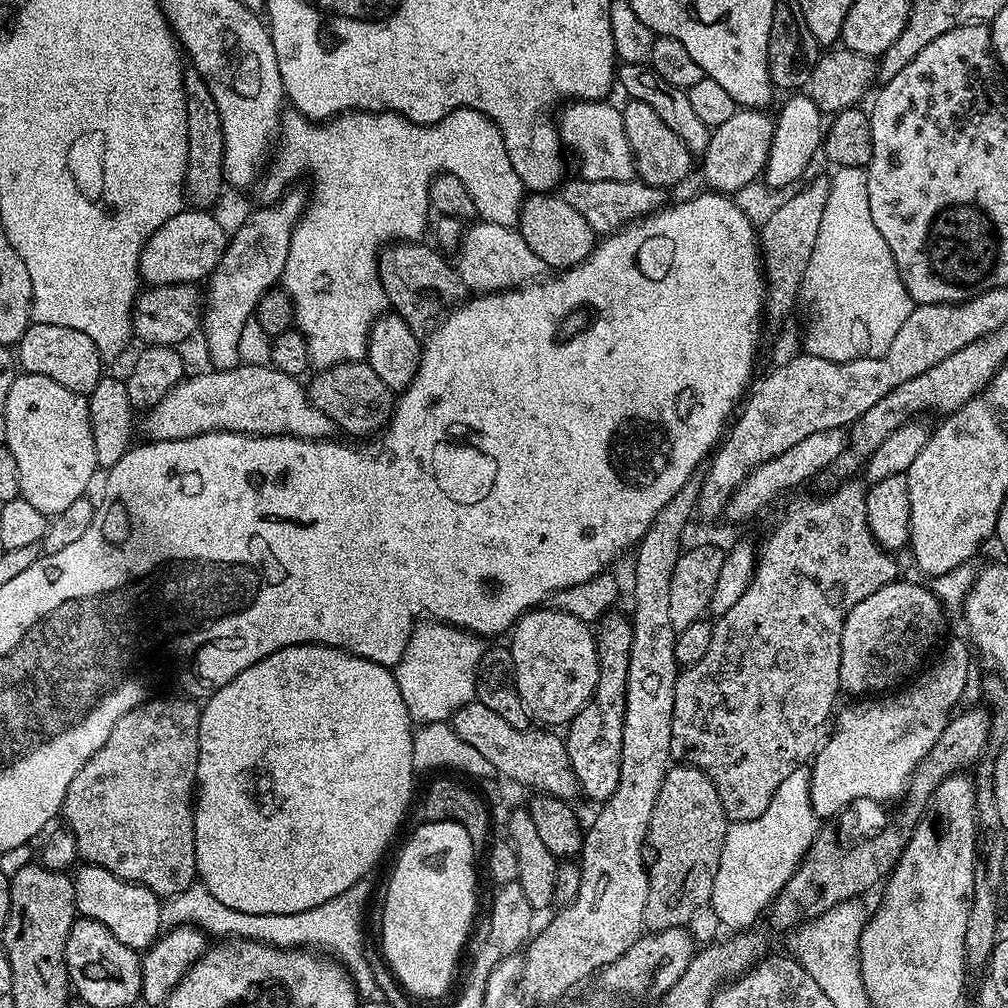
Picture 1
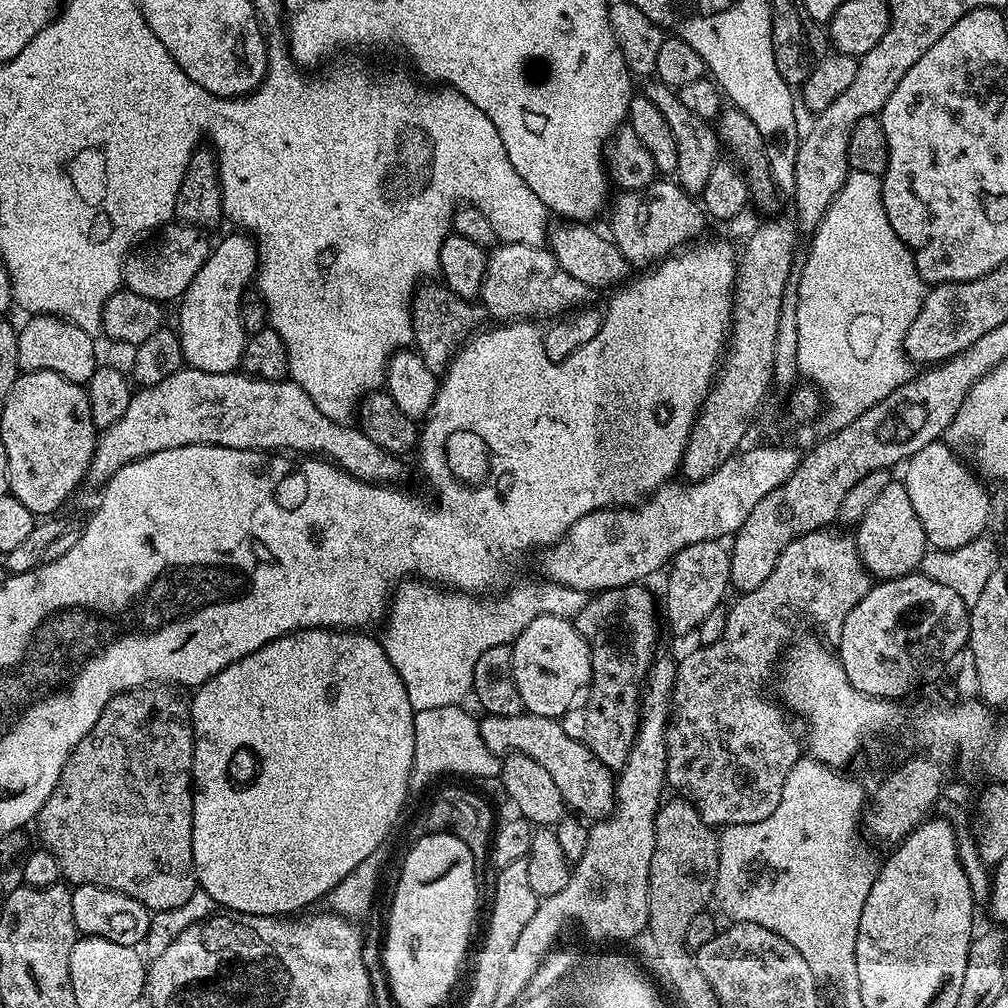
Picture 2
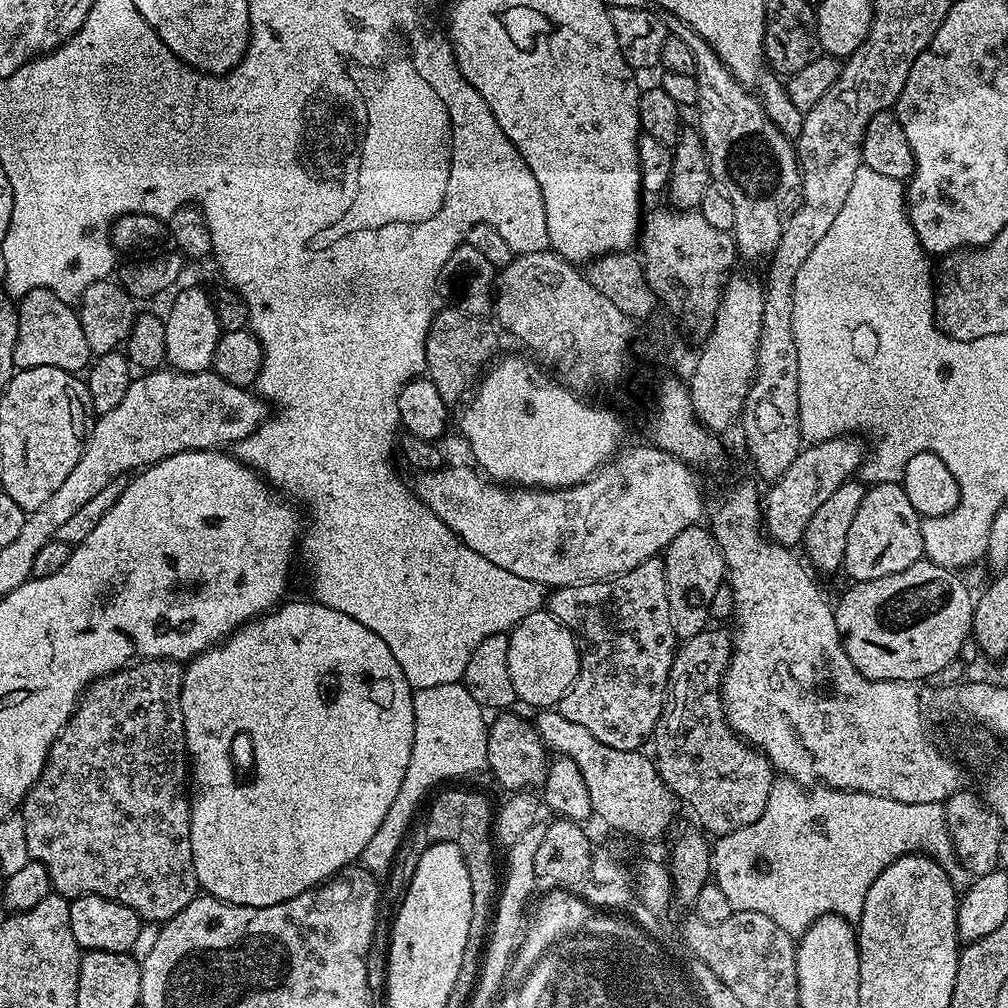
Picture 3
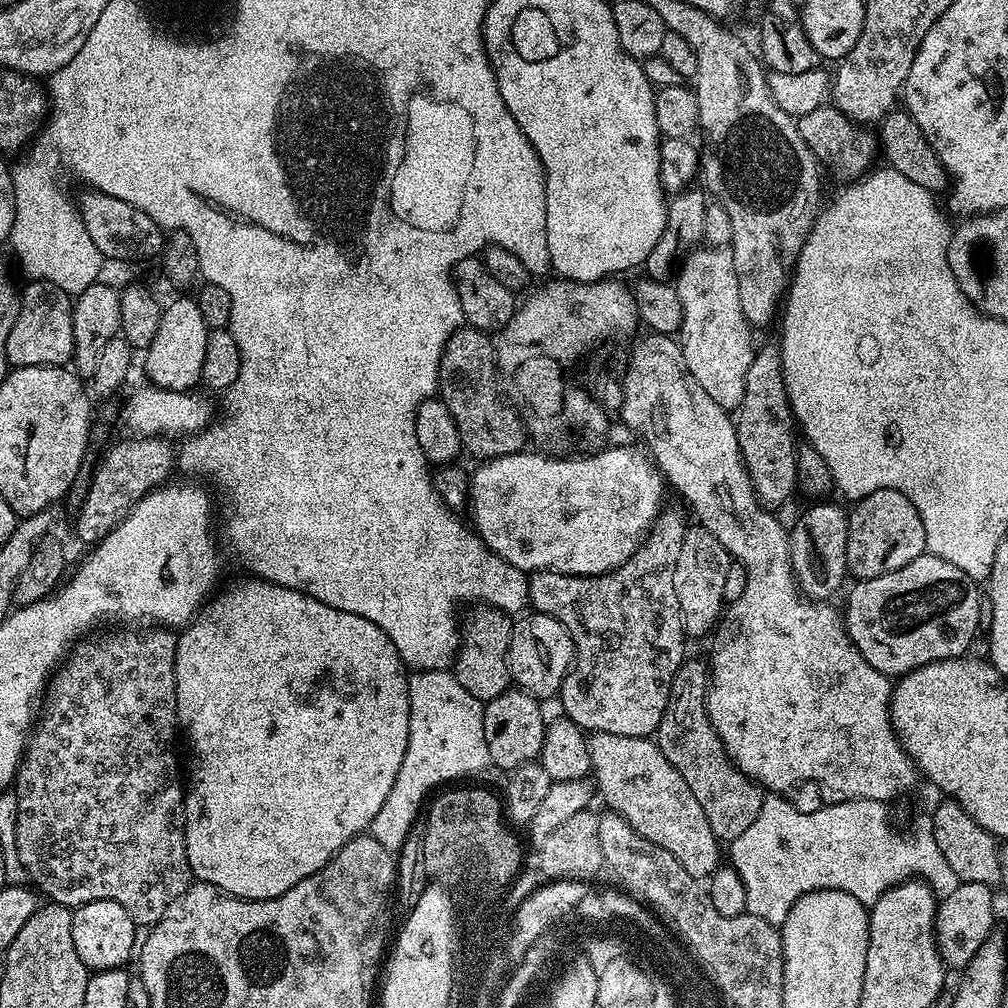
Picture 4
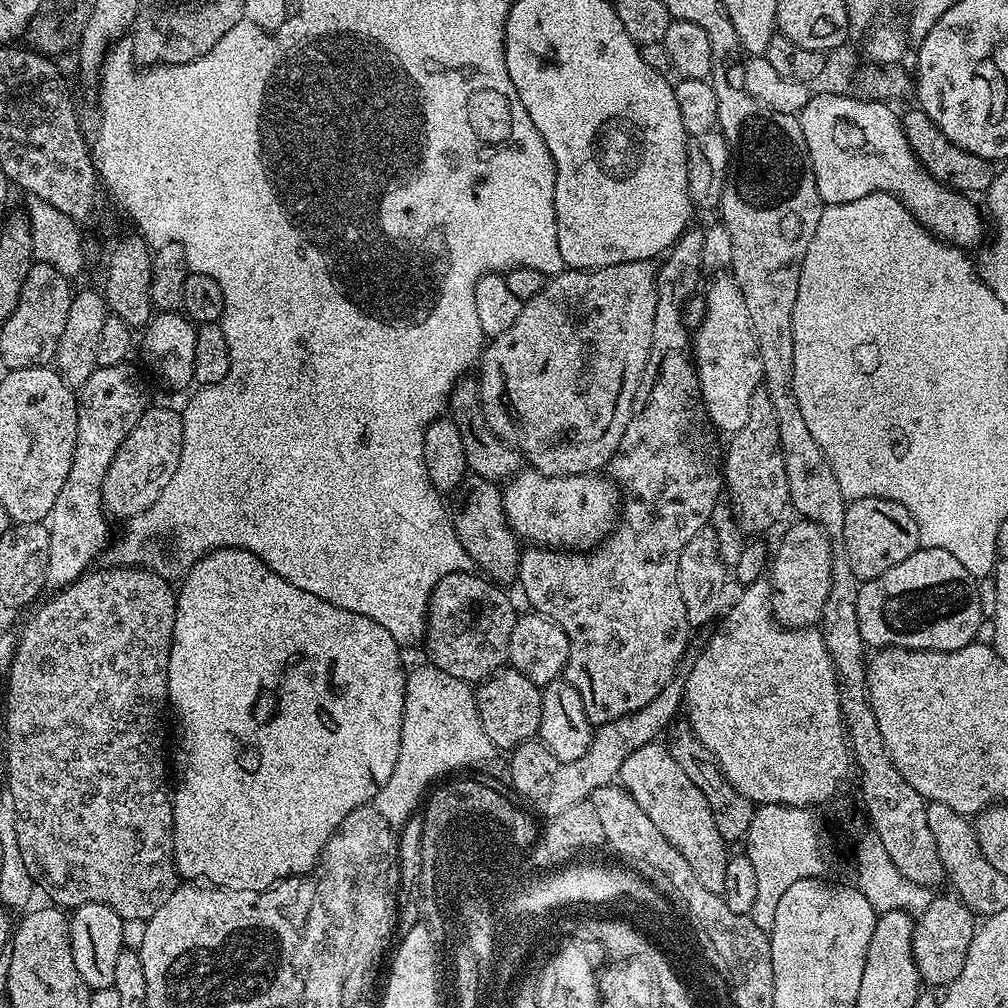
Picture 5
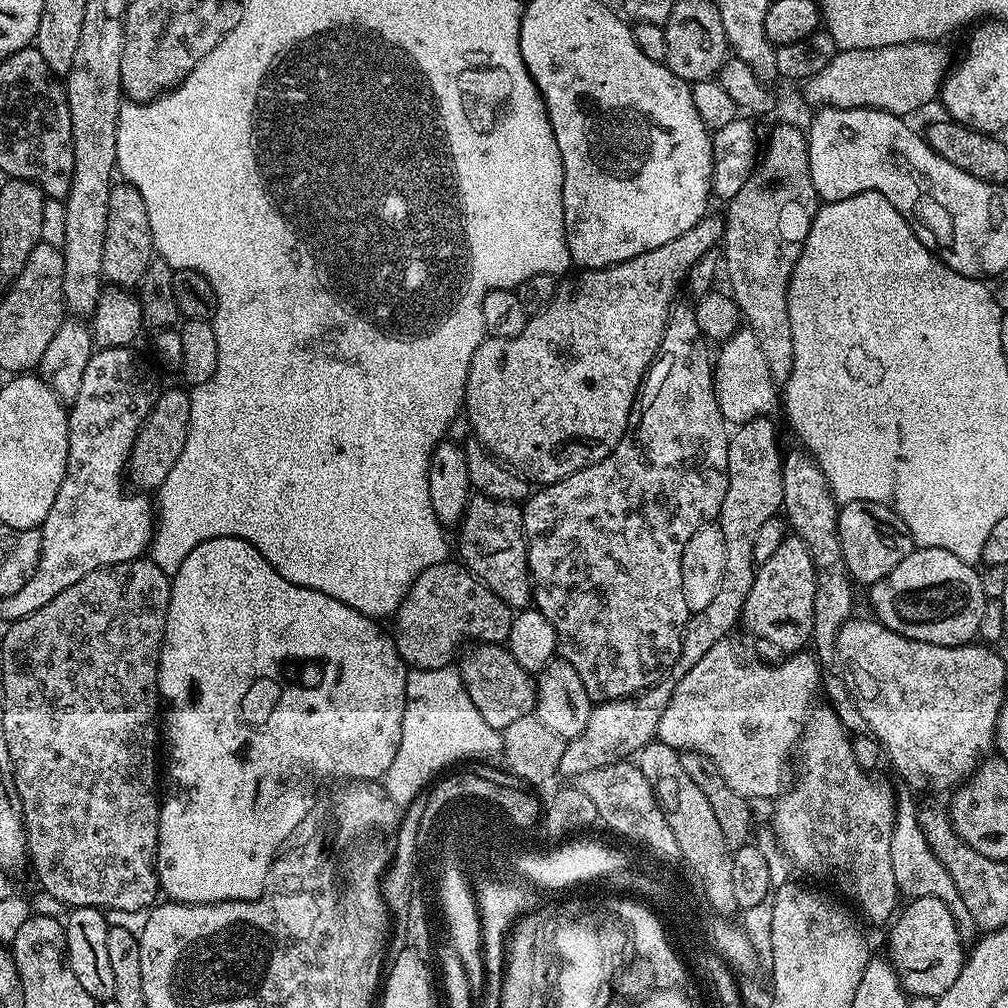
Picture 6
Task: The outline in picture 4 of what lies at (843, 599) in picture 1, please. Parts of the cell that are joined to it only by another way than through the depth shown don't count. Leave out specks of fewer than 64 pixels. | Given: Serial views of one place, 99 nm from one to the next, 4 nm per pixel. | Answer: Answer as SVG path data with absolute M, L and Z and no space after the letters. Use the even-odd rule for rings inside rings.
M688 658L680 665L680 669L676 671L672 679L668 705L662 714L662 722L656 727L654 739L662 750L662 754L666 754L666 762L670 762L674 766L674 770L678 770L682 774L686 786L690 786L694 798L698 798L698 806L702 806L702 810L706 814L706 822L710 822L710 830L714 830L716 839L721 842L731 842L753 824L754 818L758 818L758 810L762 810L766 792L756 781L746 774L742 774L742 770L724 753L722 742L708 717L706 693L710 683L709 672L709 665L705 661L703 664L700 660Z

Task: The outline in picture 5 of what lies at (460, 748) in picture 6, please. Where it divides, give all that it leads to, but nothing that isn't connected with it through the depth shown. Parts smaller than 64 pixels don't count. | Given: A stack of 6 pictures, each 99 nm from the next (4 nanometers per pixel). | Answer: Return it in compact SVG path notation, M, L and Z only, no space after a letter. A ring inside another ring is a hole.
M423 667L407 673L398 762L394 762L394 774L390 774L386 786L380 788L374 801L374 807L388 823L404 823L405 816L416 804L420 788L429 777L461 763L484 759L491 755L491 749L495 747L486 730L482 730L482 718L478 718L473 685L450 678L450 674L437 668Z

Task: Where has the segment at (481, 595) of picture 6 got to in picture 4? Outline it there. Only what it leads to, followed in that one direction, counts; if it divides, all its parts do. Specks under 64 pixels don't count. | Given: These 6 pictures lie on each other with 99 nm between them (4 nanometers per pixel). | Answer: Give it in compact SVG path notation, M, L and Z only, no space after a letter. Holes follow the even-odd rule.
M477 603L463 613L462 639L454 661L454 675L456 681L466 686L466 690L470 690L470 694L481 702L498 698L498 694L508 691L510 687L508 647L513 623L509 613L488 604Z

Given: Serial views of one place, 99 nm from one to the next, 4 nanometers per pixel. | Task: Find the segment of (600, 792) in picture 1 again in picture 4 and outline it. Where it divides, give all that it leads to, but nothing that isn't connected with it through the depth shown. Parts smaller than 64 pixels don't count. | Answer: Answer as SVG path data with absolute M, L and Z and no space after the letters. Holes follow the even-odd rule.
M668 506L648 529L638 551L613 572L604 572L600 576L534 572L528 576L531 607L562 622L572 639L574 663L562 682L558 701L564 707L563 715L583 728L585 733L651 737L662 722L672 679L686 659L686 637L678 610L678 594L674 590L674 566L689 526L689 521L684 521L678 509Z

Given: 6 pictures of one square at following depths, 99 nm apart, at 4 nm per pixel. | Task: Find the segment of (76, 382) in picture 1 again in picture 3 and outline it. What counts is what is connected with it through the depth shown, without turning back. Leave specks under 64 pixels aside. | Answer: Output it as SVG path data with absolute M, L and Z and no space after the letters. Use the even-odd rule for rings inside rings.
M39 288L19 297L18 307L18 342L14 346L14 366L17 370L54 366L58 370L80 374L89 367L94 353L82 334L82 322L73 305L58 298L58 294Z

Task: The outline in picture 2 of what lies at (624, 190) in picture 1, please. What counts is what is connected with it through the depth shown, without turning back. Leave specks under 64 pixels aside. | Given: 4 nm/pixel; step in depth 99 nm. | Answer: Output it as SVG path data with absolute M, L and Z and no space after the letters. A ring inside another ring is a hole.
M657 178L644 188L633 192L621 191L619 195L616 201L611 201L612 213L608 216L607 231L618 250L622 250L629 265L636 266L647 260L655 261L657 258L671 256L685 242L703 233L700 231L704 228L706 213L701 201L671 179Z

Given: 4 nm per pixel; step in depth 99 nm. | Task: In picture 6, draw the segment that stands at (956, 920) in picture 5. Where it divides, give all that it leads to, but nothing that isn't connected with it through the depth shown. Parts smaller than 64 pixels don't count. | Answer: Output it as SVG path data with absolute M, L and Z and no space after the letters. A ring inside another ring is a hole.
M938 898L909 899L905 904L908 905L904 913L901 916L899 913L891 925L887 959L909 997L941 996L958 979L966 959L966 945L958 938L958 928L954 926L954 918L950 918L950 910L942 906Z

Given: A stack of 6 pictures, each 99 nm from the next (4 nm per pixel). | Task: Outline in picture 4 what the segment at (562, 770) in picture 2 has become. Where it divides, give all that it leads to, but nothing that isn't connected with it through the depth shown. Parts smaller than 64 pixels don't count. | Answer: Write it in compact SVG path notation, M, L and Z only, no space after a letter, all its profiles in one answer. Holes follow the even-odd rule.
M593 732L588 736L588 750L592 759L590 772L594 777L594 788L599 799L601 796L608 803L607 807L624 818L642 839L648 839L674 854L683 869L697 878L707 878L721 867L721 841L716 839L714 830L710 830L710 822L706 822L706 814L702 806L698 806L698 798L694 798L690 786L686 786L682 774L674 770L670 762L666 762L666 754L662 754L655 739Z

